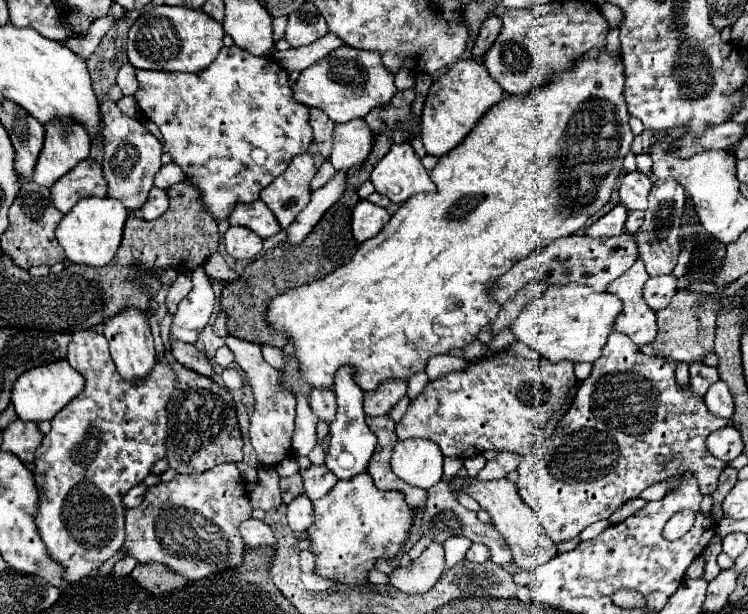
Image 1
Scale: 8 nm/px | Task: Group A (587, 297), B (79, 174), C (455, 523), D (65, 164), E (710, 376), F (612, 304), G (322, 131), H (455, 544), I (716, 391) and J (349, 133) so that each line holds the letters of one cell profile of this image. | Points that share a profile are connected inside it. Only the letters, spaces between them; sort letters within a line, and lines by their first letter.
A F
B
C
D
E
G
H
I
J

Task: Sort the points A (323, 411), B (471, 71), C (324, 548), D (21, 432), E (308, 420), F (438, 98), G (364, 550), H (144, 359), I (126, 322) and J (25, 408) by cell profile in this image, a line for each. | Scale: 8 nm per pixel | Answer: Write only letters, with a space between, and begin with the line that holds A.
A
B F
C G
D
E
H I
J

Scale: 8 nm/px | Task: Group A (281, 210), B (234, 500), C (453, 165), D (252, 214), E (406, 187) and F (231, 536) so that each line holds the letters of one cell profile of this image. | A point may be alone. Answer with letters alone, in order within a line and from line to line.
A
B F
C
D
E

